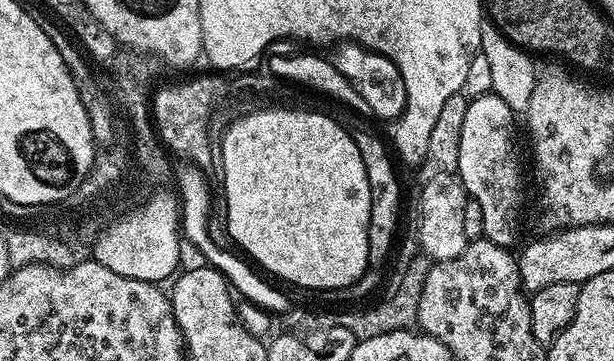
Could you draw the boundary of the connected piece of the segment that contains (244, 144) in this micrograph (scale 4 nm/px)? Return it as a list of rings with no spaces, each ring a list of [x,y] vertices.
[[[281,107],[277,115],[251,117],[245,124],[234,125],[231,133],[225,134],[225,167],[221,170],[221,177],[223,177],[222,196],[231,197],[231,202],[227,204],[227,235],[235,245],[237,243],[244,249],[239,248],[260,270],[268,269],[273,276],[280,277],[281,280],[288,281],[291,285],[300,285],[304,291],[343,289],[346,285],[353,285],[357,281],[364,280],[366,273],[363,272],[369,269],[367,259],[369,255],[369,207],[371,206],[369,175],[365,175],[365,163],[361,163],[361,151],[357,151],[354,136],[350,132],[347,134],[333,118],[326,117],[323,113],[310,113],[307,109]]]

